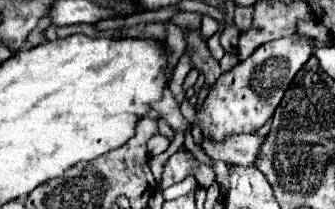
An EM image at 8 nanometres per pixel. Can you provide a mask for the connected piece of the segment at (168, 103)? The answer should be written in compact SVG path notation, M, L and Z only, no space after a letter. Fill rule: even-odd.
M170 88L166 90L166 94L162 94L162 98L158 102L154 102L154 106L150 106L152 110L156 110L170 126L172 130L188 130L188 122L184 120L184 116L180 114L178 102L174 98L174 94L170 92Z

